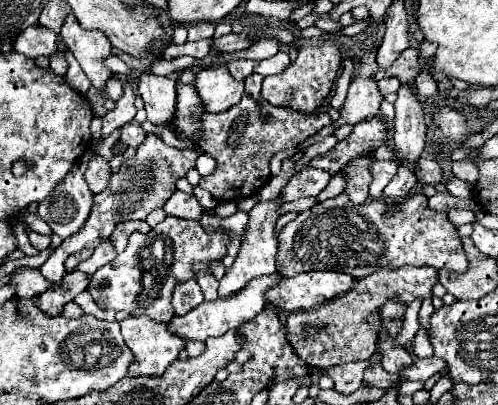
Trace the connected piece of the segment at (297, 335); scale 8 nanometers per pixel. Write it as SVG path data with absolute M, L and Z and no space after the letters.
M404 266L398 270L380 270L368 278L356 280L348 294L334 298L316 310L292 312L286 320L286 336L294 352L308 364L318 368L330 368L356 360L368 360L376 352L378 332L368 326L368 314L378 312L388 300L398 300L408 306L414 300L432 298L432 288L438 282L436 268Z

